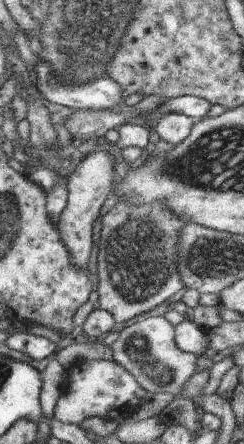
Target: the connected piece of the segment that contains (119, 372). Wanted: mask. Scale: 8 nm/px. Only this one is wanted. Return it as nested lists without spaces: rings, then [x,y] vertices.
[[[114,358],[112,360],[94,359],[82,361],[80,365],[74,365],[68,380],[66,394],[62,394],[55,408],[55,416],[63,423],[84,425],[95,416],[112,418],[121,422],[128,416],[138,412],[144,403],[150,399],[150,394],[136,374],[132,373],[123,364]]]

